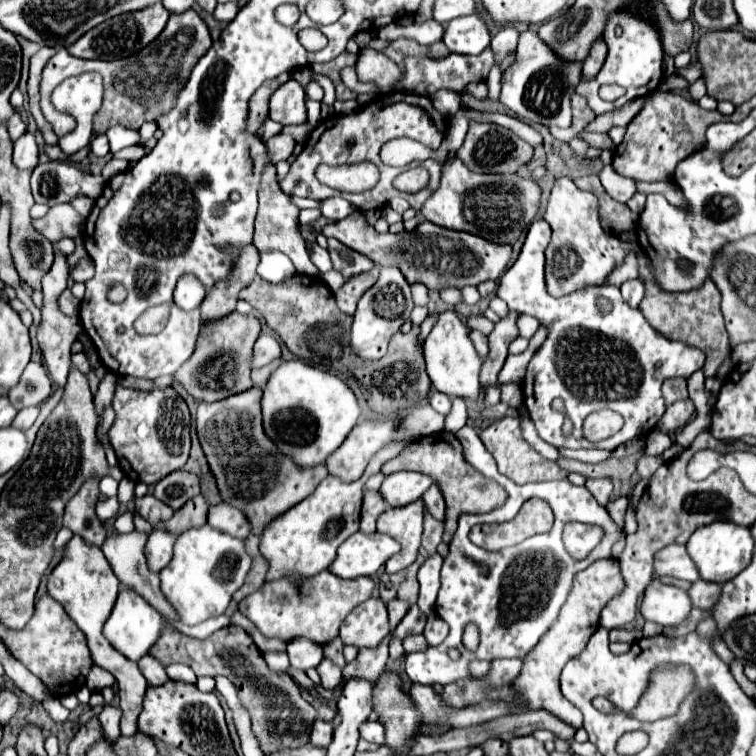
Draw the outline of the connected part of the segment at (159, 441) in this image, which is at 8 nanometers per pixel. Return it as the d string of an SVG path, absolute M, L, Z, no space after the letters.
M117 385L113 397L115 421L109 439L115 447L119 467L131 481L155 485L159 479L181 469L189 459L189 409L173 387L137 391Z

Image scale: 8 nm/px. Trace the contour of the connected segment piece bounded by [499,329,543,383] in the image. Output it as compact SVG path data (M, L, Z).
M543 329L535 335L535 337L537 337L537 343L535 343L535 339L531 341L531 349L527 349L527 351L521 353L521 355L509 355L509 357L507 357L507 361L505 361L505 365L503 365L501 373L499 373L499 381L501 381L501 383L521 383L521 381L523 381L525 371L527 371L527 363L529 363L533 351L537 349L539 341L543 341L543 339L541 339L541 333L543 333Z

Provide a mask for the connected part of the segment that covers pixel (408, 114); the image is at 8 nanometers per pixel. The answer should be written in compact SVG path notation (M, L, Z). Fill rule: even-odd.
M399 91L389 93L389 95L379 95L373 103L361 107L359 111L355 111L351 115L335 115L335 117L319 123L313 129L307 143L303 145L301 155L291 163L291 169L289 169L287 177L281 181L281 189L287 195L309 197L309 199L317 199L317 201L327 199L327 197L335 197L335 195L343 195L347 199L361 199L361 209L363 211L383 207L383 203L387 203L391 197L403 197L411 203L413 209L421 209L423 201L439 185L441 165L433 159L427 159L427 161L413 161L405 167L389 167L389 165L381 163L379 149L395 137L409 137L409 139L415 139L415 141L419 141L419 143L423 143L431 149L439 149L439 145L443 141L443 135L445 135L445 117L433 107L433 103L427 97L421 97L421 95L415 95L415 93L399 93ZM361 161L371 161L381 171L381 179L379 179L377 187L373 187L369 191L363 191L361 195L345 195L337 189L331 189L331 187L319 183L317 177L315 177L317 167L323 165L323 163L331 165L331 167L339 167L339 165L353 165L353 163L361 163ZM419 165L423 165L429 171L429 187L421 189L417 193L397 191L393 187L393 179L399 173L407 171L407 169L413 169L413 167L419 167Z

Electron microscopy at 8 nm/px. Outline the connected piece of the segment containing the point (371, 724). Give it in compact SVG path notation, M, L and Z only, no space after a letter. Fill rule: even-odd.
M365 721L363 725L359 725L359 735L365 741L373 741L383 745L385 743L385 733L383 733L383 725L377 721Z

